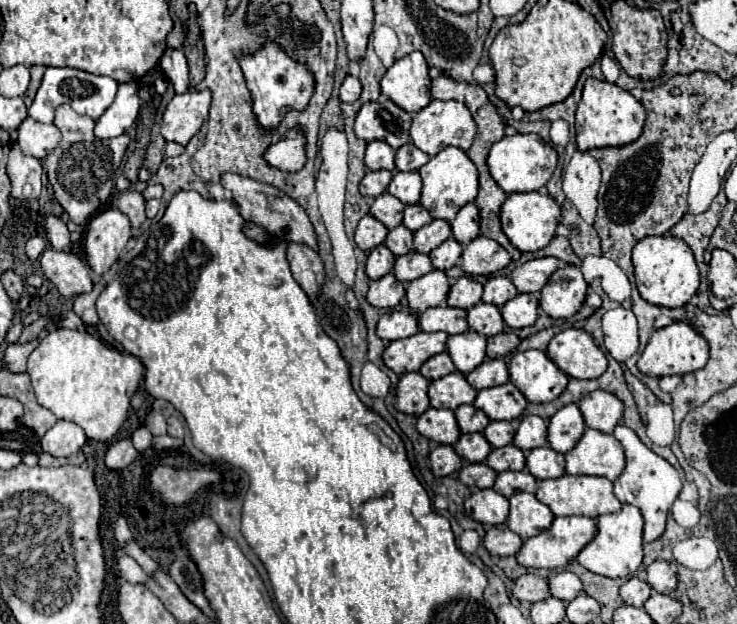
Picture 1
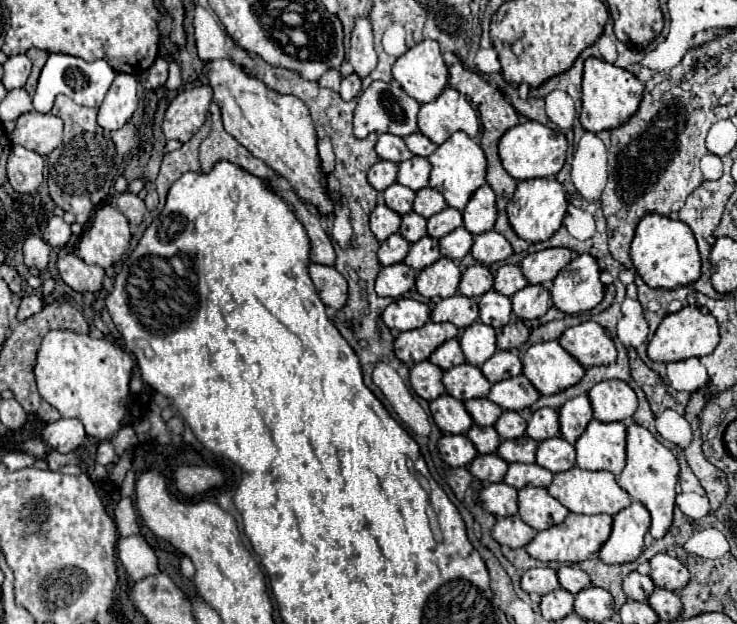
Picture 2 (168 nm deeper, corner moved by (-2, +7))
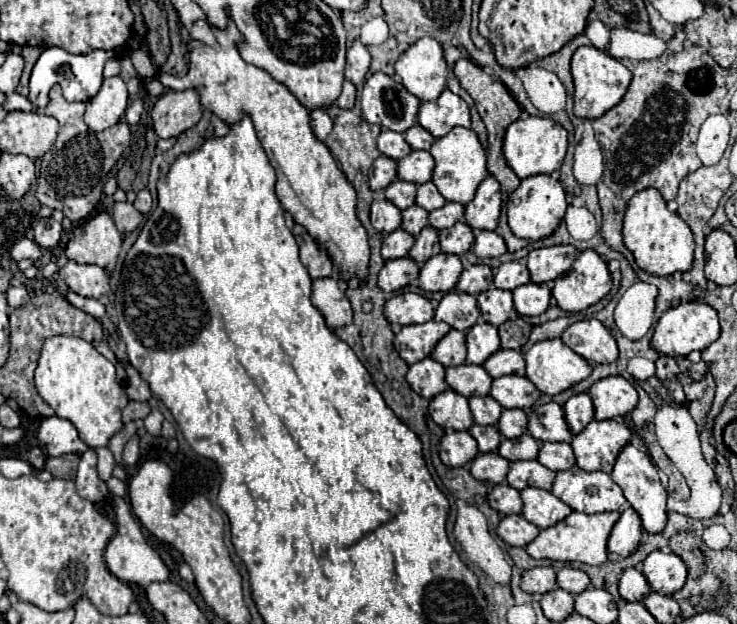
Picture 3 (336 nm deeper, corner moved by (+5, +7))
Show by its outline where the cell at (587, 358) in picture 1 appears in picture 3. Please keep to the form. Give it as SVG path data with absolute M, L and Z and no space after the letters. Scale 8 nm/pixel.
M584 319L562 333L562 341L590 363L612 363L618 359L618 345L610 329L598 319Z

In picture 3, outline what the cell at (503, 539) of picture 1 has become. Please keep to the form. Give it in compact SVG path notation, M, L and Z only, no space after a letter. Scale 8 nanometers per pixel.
M508 515L498 525L498 535L512 547L526 547L538 537L540 529L526 521L522 515Z

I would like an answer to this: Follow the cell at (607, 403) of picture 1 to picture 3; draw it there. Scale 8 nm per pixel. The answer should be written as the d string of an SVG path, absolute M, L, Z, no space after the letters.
M604 377L596 381L588 395L594 401L596 419L614 419L630 413L638 403L638 393L630 381L624 377Z

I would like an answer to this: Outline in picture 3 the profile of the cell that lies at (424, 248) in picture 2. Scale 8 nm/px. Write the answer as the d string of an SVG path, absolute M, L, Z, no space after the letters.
M424 227L420 235L416 237L414 247L410 249L408 257L414 259L418 265L428 261L432 255L440 253L440 241L438 241L438 231L434 227Z

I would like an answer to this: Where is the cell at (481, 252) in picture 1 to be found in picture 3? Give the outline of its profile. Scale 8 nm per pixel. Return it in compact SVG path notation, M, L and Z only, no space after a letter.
M478 231L472 251L478 257L500 257L500 255L506 253L506 243L494 231Z

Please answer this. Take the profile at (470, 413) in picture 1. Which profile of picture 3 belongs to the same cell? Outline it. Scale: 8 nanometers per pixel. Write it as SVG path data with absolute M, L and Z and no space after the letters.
M470 397L470 411L474 415L476 425L496 425L500 419L500 405L494 401L494 397Z

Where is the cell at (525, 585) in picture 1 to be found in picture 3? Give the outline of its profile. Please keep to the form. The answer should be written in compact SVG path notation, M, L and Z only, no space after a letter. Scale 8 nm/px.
M534 567L522 573L522 591L526 593L548 593L556 587L556 573L552 567Z

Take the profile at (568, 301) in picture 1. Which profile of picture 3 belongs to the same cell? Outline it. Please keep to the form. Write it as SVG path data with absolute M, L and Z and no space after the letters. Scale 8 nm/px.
M586 249L578 255L572 269L554 281L552 295L560 309L572 313L598 303L610 289L608 263L594 249Z

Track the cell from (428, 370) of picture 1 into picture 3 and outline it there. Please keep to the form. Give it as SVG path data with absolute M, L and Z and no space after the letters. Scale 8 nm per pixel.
M450 329L446 337L440 339L436 349L430 355L434 361L442 363L444 367L462 365L466 361L466 333Z

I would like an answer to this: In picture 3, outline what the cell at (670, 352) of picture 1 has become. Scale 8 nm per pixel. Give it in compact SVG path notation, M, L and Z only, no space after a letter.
M688 301L680 303L678 307L670 307L658 321L654 335L652 335L652 347L658 353L670 355L670 357L686 357L692 351L702 351L710 343L714 343L720 337L720 323L718 323L718 313L714 307L708 303L698 303L698 301Z

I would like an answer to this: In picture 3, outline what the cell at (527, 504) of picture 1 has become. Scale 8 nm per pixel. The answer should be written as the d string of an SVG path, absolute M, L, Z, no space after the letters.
M526 487L526 489L520 491L520 495L522 495L522 501L524 501L522 515L530 523L538 525L540 529L552 527L572 513L572 509L564 501L560 501L556 495L552 495L550 491Z

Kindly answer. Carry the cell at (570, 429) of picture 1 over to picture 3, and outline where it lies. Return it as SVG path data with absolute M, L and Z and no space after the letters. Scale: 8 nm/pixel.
M578 393L574 397L570 397L564 405L564 413L566 413L566 421L572 429L574 435L578 435L592 419L594 419L594 405L588 393Z

